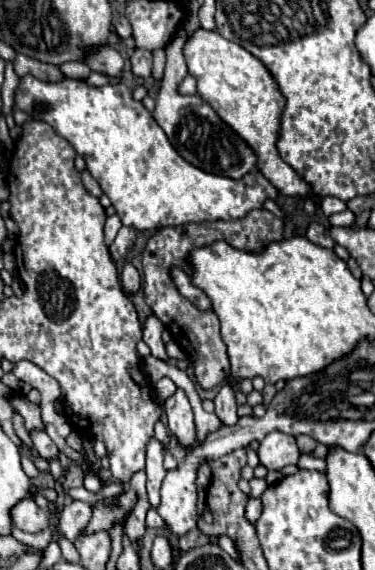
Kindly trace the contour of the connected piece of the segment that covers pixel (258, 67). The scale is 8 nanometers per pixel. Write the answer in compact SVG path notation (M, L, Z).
M196 30L184 48L188 72L198 80L198 94L206 100L216 114L254 150L256 168L284 194L312 198L314 190L296 170L282 160L276 144L280 138L280 120L286 106L286 98L280 92L274 76L268 68L254 58L240 44L222 38L218 32Z

